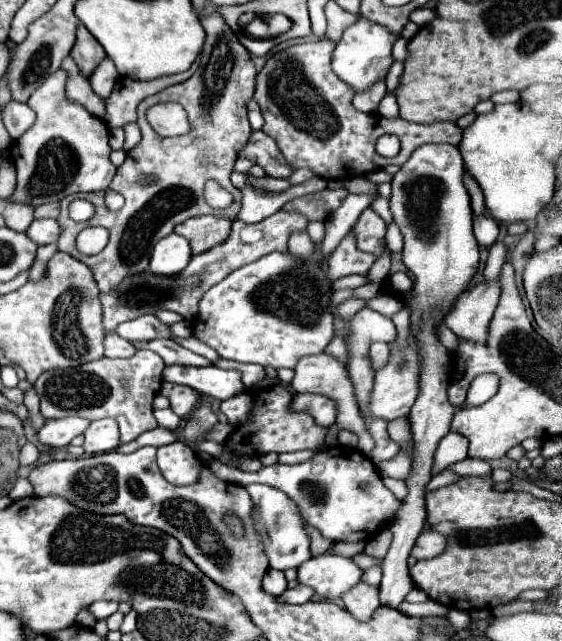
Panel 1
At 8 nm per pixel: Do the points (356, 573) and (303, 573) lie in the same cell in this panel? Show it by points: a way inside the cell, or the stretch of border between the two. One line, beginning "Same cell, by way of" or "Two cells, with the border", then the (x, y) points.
Same cell, by way of (329, 563)

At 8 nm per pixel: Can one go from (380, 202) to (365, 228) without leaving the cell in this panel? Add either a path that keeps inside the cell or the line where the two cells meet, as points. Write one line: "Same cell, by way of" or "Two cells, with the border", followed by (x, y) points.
Two cells, with the border (370, 207), (387, 225)

